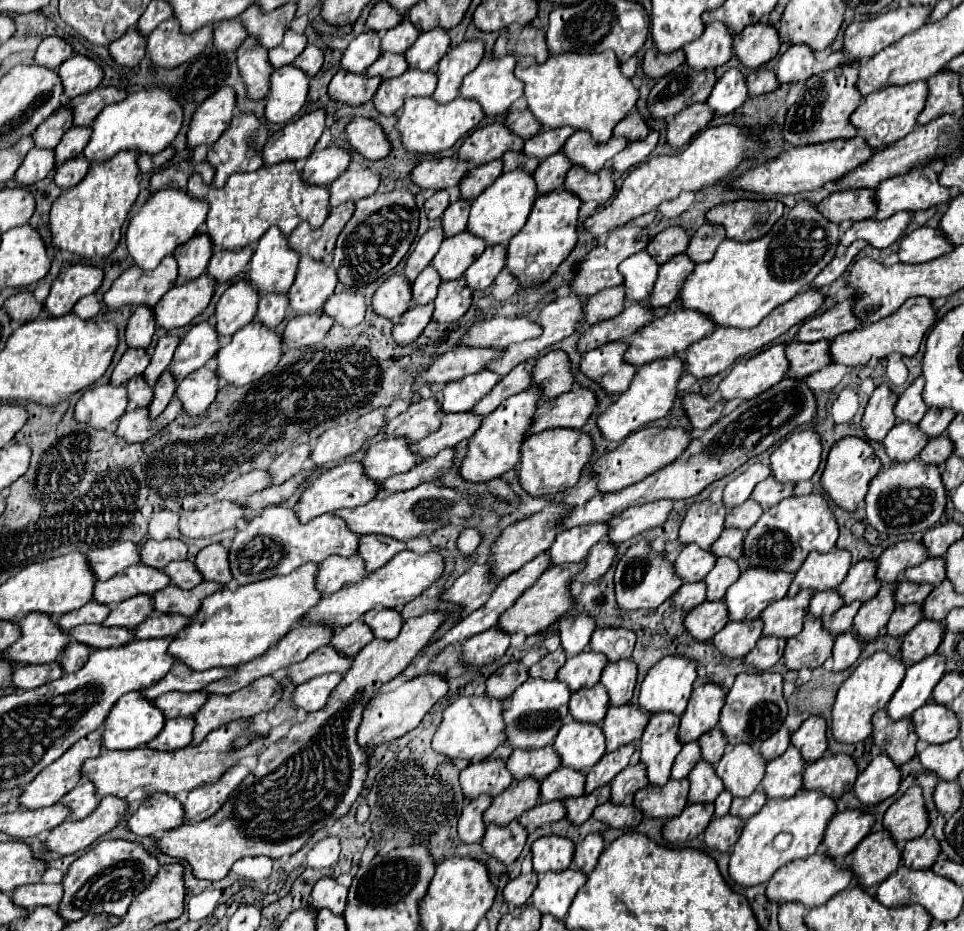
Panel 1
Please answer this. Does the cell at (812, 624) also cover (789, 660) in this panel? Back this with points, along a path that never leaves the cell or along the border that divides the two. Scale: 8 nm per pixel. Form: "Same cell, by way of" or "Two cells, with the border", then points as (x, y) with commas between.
Same cell, by way of (802, 651)

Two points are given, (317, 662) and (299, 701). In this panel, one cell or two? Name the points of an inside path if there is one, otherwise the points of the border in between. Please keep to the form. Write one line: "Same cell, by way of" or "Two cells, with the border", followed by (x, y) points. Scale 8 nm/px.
Two cells, with the border (297, 686), (328, 673), (336, 672), (341, 673), (343, 676)

